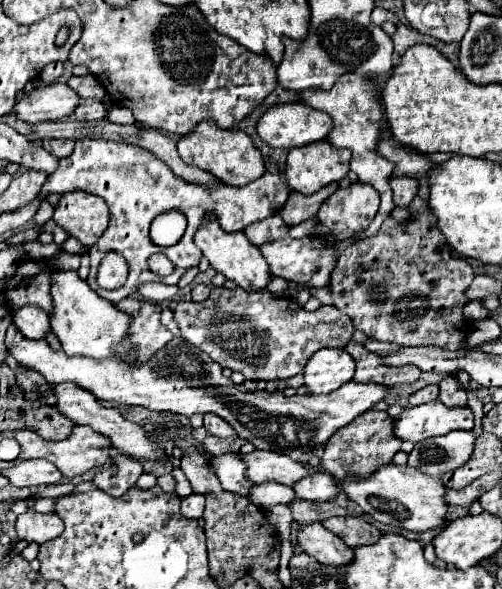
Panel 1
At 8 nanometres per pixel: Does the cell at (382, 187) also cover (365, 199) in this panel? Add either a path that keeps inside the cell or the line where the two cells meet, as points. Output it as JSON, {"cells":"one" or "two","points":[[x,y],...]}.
{"cells":"two","points":[[333,239],[342,241],[352,239],[352,237],[365,231],[378,213],[380,195],[378,195],[377,189],[373,188],[371,184],[359,181]]}

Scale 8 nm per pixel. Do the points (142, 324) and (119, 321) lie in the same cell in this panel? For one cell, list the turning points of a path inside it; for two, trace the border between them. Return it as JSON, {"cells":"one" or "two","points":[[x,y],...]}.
{"cells":"two","points":[[116,304],[117,308],[120,308],[123,312],[130,314],[131,323],[128,333],[130,339],[132,340],[132,345],[138,348],[138,365]]}

